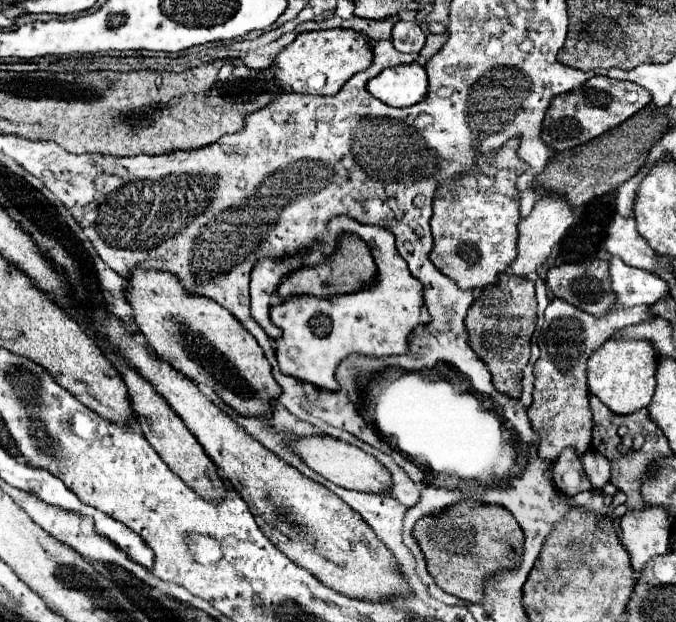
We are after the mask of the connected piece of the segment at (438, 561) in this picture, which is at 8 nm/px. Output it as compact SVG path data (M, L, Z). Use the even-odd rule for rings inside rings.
M462 501L440 515L424 517L416 523L414 537L426 555L426 565L438 587L468 603L482 603L486 581L500 571L516 569L524 547L520 525L504 507L474 501Z

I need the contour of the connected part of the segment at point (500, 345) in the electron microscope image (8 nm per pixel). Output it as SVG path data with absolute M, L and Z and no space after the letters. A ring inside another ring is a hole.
M500 273L498 281L484 287L482 293L474 299L474 303L468 309L468 317L466 317L466 327L470 333L470 347L476 351L478 357L482 357L482 361L486 363L486 367L492 373L492 381L494 387L500 393L518 397L522 393L522 371L530 359L530 339L536 327L536 295L534 295L534 281L526 279L526 277L518 277L514 273Z

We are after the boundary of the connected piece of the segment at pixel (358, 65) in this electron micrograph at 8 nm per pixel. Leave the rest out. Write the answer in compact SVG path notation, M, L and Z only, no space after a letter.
M330 29L330 31L310 31L310 33L300 33L296 37L296 41L292 45L288 45L284 49L282 55L276 57L272 69L274 75L280 83L282 89L290 89L294 93L312 93L312 95L334 95L342 89L342 85L356 73L368 69L374 61L374 53L372 53L372 45L370 39L366 39L362 33L354 31L354 29Z

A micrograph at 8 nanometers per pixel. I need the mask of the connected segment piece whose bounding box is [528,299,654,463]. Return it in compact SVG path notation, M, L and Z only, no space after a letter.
M552 299L544 311L544 317L546 321L538 337L538 345L542 353L534 367L534 375L536 375L534 403L528 409L528 417L534 431L538 431L542 437L538 455L552 463L566 447L574 447L578 455L582 455L592 445L592 411L588 405L588 385L586 385L588 357L606 339L610 339L616 329L644 323L648 319L654 319L654 315L648 305L638 305L628 309L624 309L622 305L614 305L614 309L610 309L610 315L596 319L562 299Z

